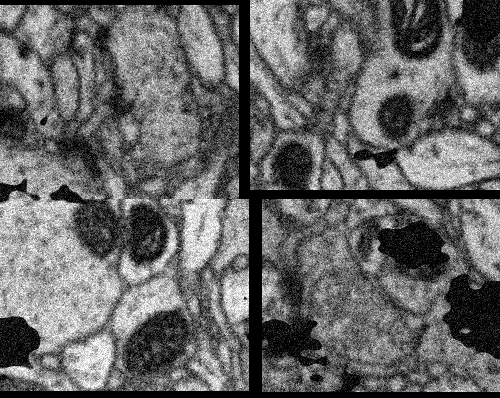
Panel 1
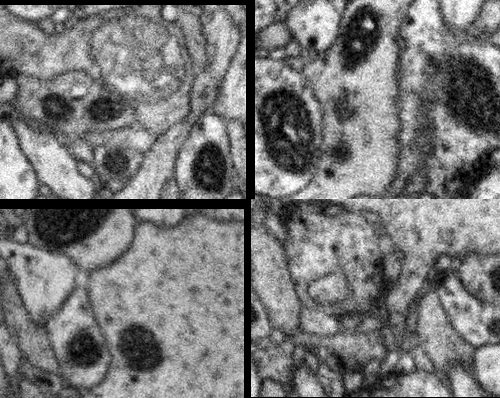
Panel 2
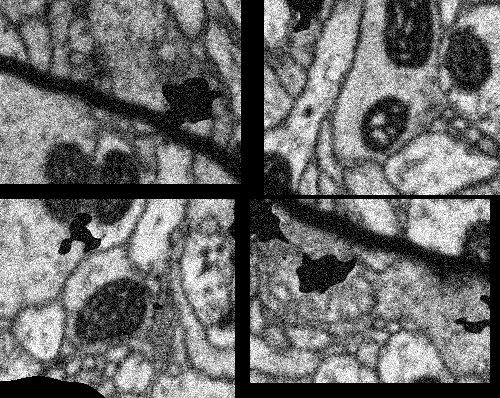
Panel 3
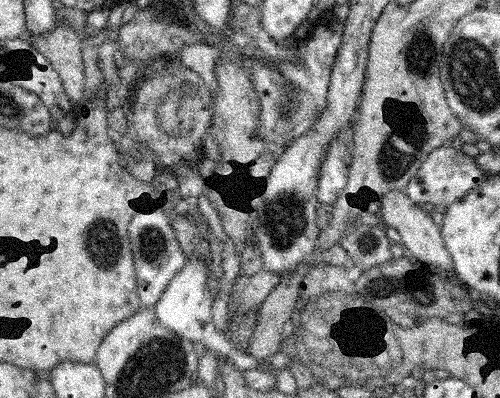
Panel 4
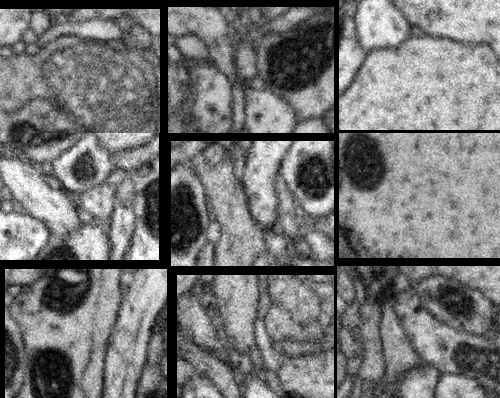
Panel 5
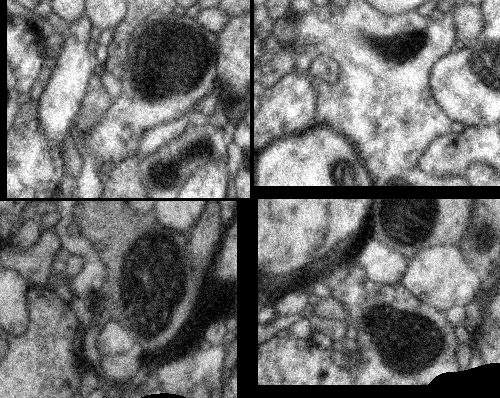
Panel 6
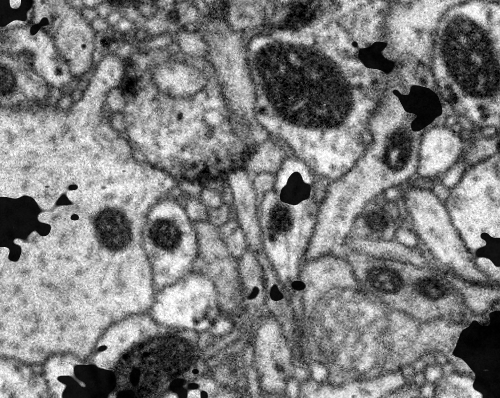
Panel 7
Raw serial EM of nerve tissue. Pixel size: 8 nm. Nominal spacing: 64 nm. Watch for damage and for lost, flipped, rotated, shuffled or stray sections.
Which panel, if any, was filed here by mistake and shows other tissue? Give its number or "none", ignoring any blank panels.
6

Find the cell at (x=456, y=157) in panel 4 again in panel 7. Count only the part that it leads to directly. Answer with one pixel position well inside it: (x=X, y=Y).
(x=440, y=147)

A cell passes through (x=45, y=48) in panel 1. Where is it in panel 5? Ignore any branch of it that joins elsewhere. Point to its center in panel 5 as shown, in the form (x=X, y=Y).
(x=417, y=387)

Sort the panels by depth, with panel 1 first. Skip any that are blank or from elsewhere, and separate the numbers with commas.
1, 3, 5, 4, 2, 7

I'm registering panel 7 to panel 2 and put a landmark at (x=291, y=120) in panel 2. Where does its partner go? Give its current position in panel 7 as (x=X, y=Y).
(x=467, y=69)

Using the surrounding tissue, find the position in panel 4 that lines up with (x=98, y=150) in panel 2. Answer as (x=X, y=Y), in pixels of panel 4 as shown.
(x=383, y=251)

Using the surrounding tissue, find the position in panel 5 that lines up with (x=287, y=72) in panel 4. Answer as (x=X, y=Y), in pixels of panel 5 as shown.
(x=190, y=361)

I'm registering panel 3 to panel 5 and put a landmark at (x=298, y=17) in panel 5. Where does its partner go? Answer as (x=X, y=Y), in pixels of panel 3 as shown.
(x=112, y=356)

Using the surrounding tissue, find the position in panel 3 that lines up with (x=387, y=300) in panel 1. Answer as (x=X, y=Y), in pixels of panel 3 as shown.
(x=347, y=254)

